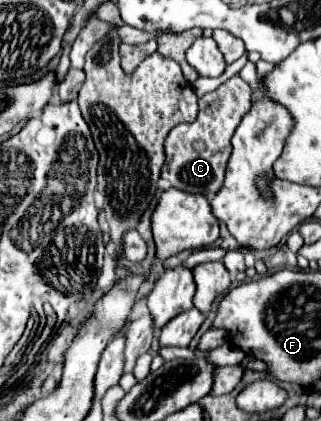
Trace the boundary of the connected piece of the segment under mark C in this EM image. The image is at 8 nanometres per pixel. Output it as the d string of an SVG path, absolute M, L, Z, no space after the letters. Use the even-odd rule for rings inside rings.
M233 76L217 90L199 98L199 114L195 122L179 124L169 132L165 140L167 162L163 168L163 178L167 178L173 188L215 196L215 192L223 184L227 160L231 156L231 136L239 126L243 114L251 108L251 92L253 90L245 80Z

